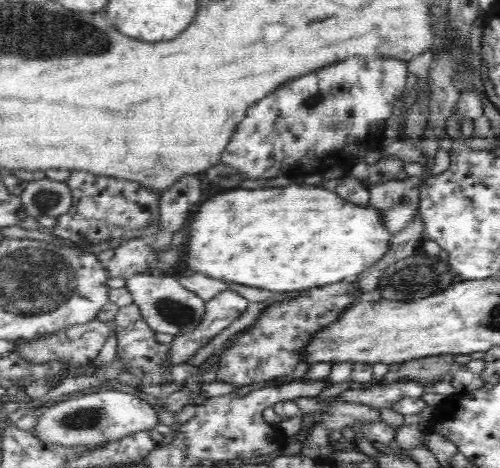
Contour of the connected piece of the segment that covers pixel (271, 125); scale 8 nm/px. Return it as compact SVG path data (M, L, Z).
M392 55L350 56L335 59L334 62L320 66L320 70L306 72L288 80L255 102L238 123L226 150L221 154L221 162L244 172L250 180L272 180L278 176L316 176L314 182L322 178L324 172L333 166L342 167L346 175L358 162L372 152L378 152L378 161L416 162L423 169L434 164L434 159L425 150L422 138L409 138L401 135L398 143L382 145L386 120L398 114L402 94L408 78L408 61Z

